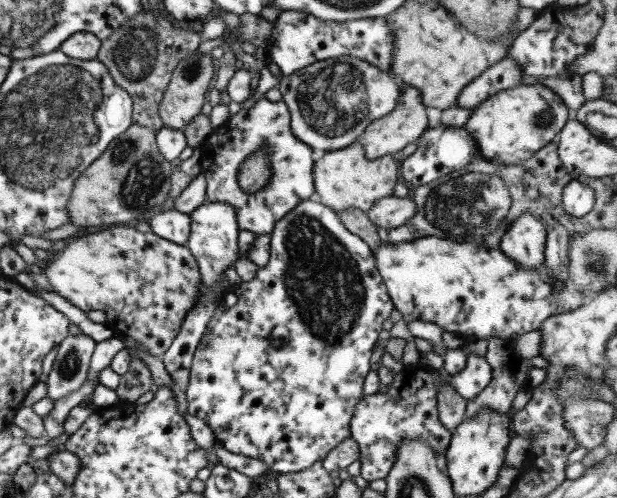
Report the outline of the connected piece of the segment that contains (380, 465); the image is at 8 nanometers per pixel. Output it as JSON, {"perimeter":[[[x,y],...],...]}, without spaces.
{"perimeter":[[[416,363],[403,366],[400,372],[393,375],[392,381],[386,385],[385,393],[376,392],[363,395],[360,402],[352,410],[352,418],[348,424],[348,434],[356,442],[359,475],[370,482],[376,479],[385,480],[392,463],[396,460],[396,446],[400,440],[425,440],[434,449],[439,459],[440,470],[443,468],[443,454],[448,447],[451,432],[441,428],[437,420],[436,391],[438,378],[426,365]]]}

